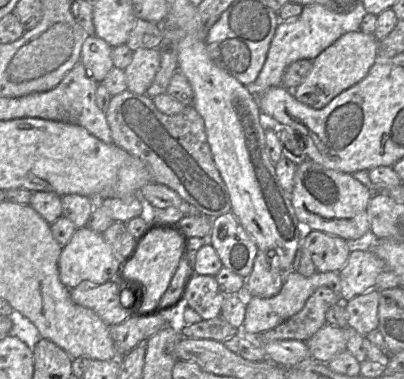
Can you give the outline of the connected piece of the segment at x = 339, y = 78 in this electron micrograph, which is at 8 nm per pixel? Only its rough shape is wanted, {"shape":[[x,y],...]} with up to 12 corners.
{"shape":[[345,33],[313,60],[293,95],[323,108],[377,61],[374,34]]}

